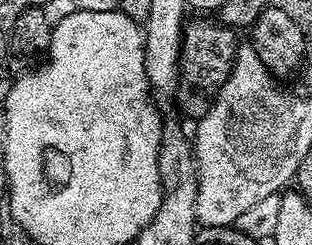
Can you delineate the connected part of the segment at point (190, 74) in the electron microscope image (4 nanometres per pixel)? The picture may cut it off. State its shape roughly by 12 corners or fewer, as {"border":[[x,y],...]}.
{"border":[[207,16],[188,21],[177,106],[209,112],[241,45]]}

